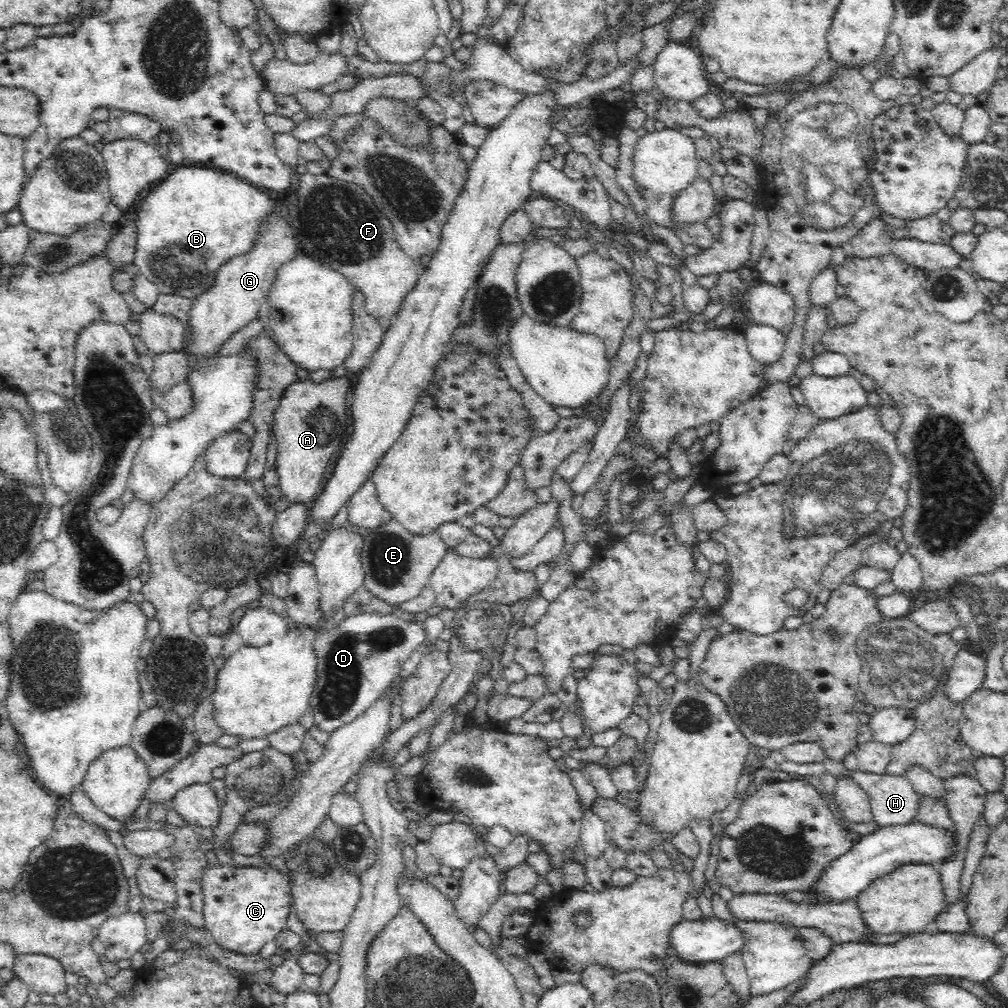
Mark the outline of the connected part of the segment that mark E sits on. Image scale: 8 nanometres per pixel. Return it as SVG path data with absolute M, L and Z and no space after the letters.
M390 520L382 526L368 530L361 562L366 572L363 587L391 607L416 598L429 585L432 572L438 567L448 552L437 531L426 536L410 533L396 520Z

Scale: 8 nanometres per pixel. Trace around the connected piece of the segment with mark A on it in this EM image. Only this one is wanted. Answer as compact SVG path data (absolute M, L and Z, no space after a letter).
M330 377L320 383L306 379L286 388L280 406L274 412L272 432L277 448L276 483L290 503L309 506L321 494L326 468L332 456L342 448L342 444L330 444L330 440L336 440L342 434L344 422L348 420L348 392L350 384L346 377Z

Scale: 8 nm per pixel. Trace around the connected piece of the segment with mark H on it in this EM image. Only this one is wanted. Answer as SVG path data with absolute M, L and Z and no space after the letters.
M856 770L849 776L868 795L873 820L879 827L914 822L921 796L905 775Z

